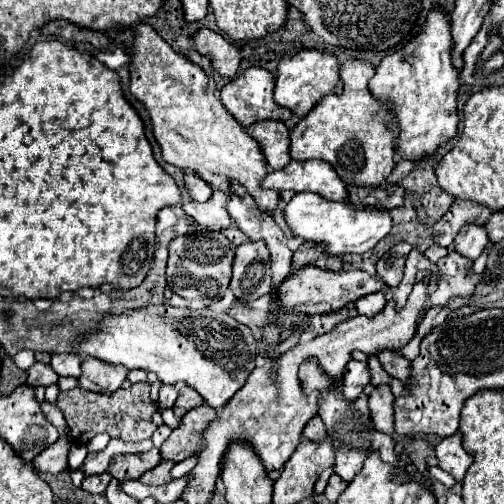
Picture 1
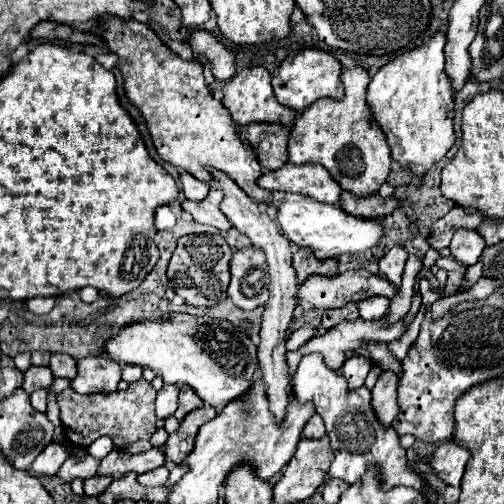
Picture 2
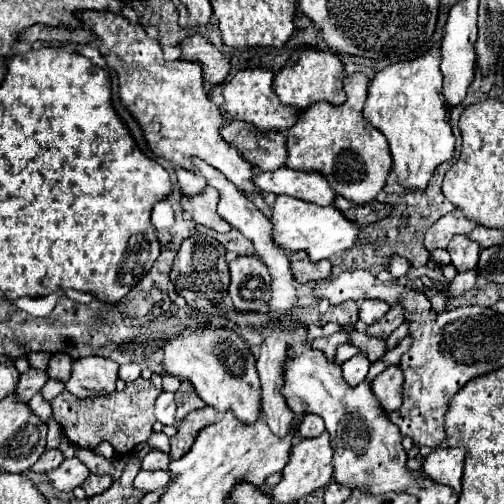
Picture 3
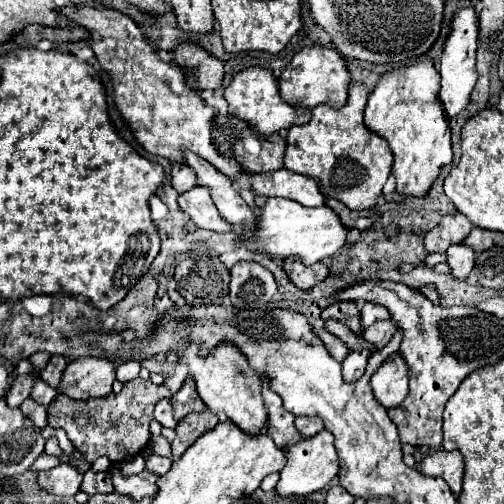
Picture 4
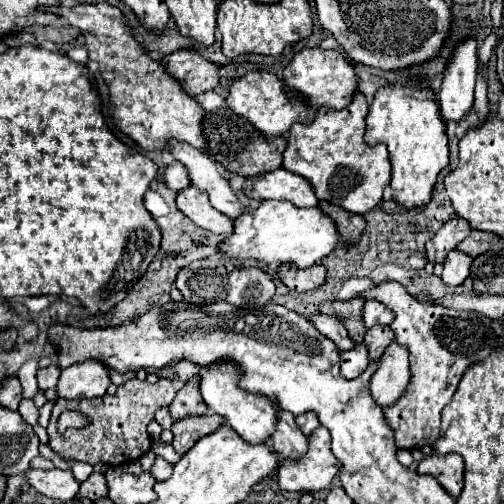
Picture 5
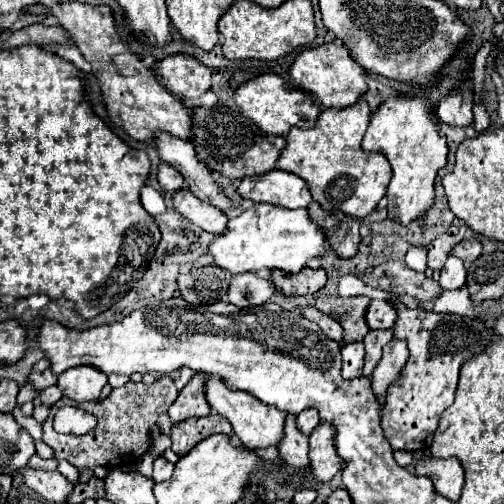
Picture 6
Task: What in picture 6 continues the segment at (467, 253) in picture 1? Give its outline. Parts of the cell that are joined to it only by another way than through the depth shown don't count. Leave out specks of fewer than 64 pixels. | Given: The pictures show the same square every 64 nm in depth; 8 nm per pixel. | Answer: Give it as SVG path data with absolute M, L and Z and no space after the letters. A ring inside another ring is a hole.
M448 256L444 268L440 270L438 284L444 290L458 290L458 288L464 286L464 282L466 282L466 270L464 270L462 260L456 260L454 256Z

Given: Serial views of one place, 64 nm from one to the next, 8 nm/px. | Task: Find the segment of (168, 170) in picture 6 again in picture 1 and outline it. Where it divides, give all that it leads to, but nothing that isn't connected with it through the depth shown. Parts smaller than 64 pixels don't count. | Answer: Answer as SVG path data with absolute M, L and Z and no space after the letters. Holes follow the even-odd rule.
M184 170L184 186L188 188L188 194L192 200L208 200L212 196L212 186L206 184L200 176L194 176L194 172Z

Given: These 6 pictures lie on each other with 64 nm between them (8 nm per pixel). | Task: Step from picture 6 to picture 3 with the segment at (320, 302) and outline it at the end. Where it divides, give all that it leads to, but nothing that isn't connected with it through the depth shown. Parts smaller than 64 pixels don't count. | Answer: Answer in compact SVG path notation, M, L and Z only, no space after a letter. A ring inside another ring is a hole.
M344 302L344 304L338 304L338 306L332 306L324 312L322 316L322 324L328 324L328 322L334 322L342 328L352 328L358 320L358 306L356 302Z

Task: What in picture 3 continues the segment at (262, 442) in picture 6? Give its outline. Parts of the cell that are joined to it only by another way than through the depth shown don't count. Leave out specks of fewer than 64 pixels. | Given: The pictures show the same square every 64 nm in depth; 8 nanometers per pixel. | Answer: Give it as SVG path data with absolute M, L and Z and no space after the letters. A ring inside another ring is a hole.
M198 328L196 332L180 332L178 338L166 340L164 344L152 344L150 340L148 348L136 346L132 350L136 354L142 354L144 350L162 350L164 370L182 380L190 380L196 394L214 410L232 410L244 424L254 424L260 418L260 380L254 370L256 360L234 330Z

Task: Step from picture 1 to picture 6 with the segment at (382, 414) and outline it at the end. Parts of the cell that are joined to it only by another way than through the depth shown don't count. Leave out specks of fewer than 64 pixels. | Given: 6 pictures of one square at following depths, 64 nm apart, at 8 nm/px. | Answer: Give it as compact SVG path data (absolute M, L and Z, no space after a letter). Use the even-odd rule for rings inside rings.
M396 336L384 346L384 354L372 374L372 390L376 396L384 396L388 390L388 384L400 376L400 368L404 368L408 360L408 348L404 340L398 340Z

